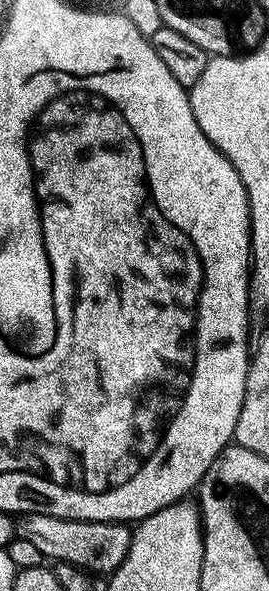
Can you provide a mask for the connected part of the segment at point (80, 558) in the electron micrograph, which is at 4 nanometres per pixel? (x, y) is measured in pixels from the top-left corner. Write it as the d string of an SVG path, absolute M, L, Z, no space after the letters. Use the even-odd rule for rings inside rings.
M23 513L16 521L16 536L32 543L40 550L44 559L51 557L51 562L64 565L75 565L87 573L109 575L115 573L124 563L130 546L132 529L129 524L117 521L73 521L72 519L56 519L56 515L40 515L39 513Z

